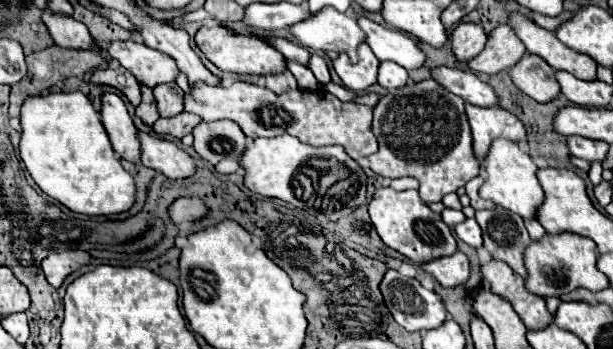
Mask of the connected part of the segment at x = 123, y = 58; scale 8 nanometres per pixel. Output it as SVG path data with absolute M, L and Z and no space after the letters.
M113 40L107 44L107 52L113 56L113 60L129 70L137 80L143 80L143 84L149 88L173 82L179 72L177 64L169 56L147 48L143 42Z

